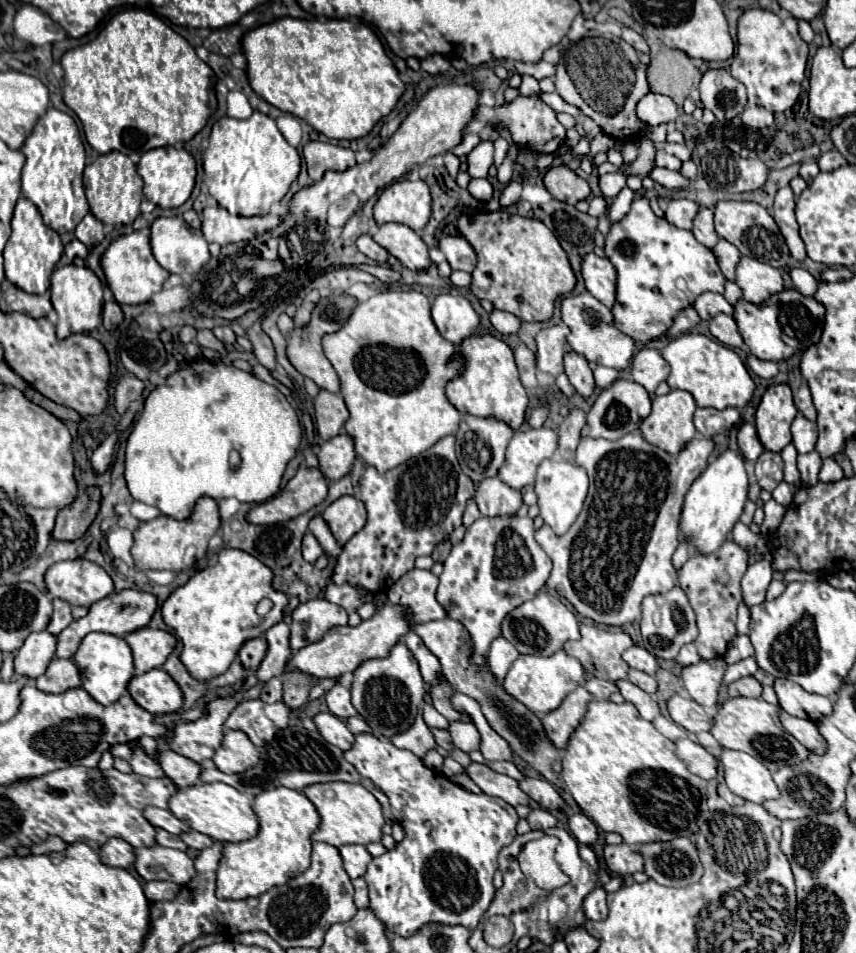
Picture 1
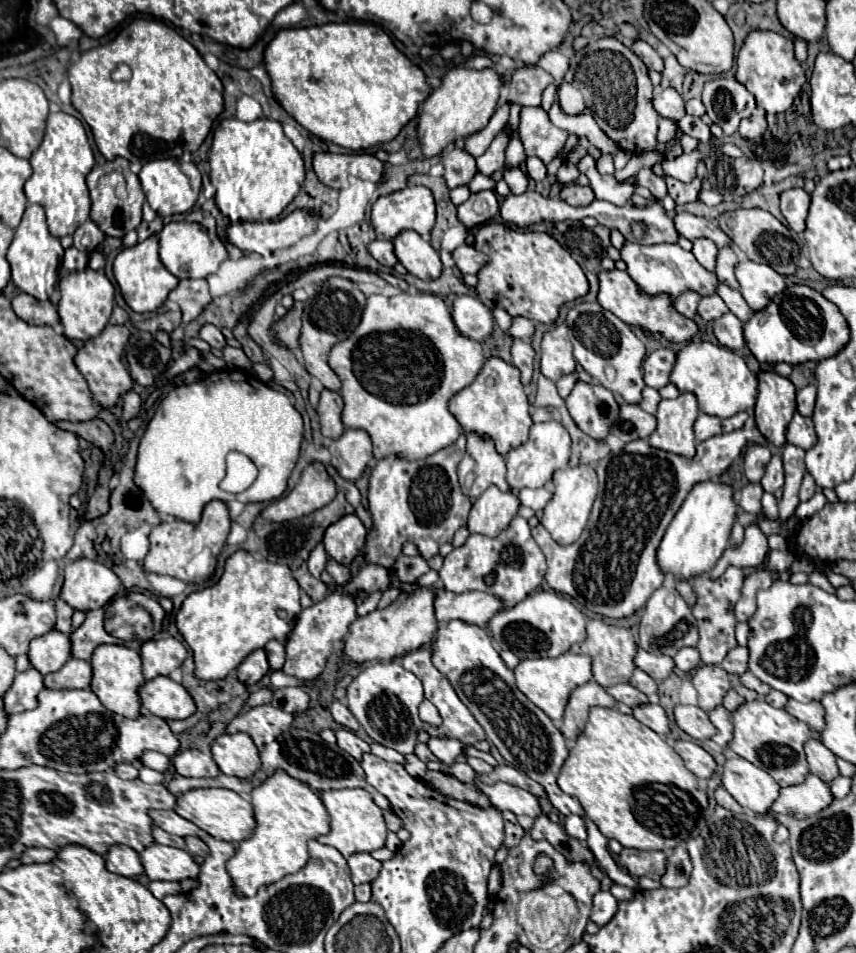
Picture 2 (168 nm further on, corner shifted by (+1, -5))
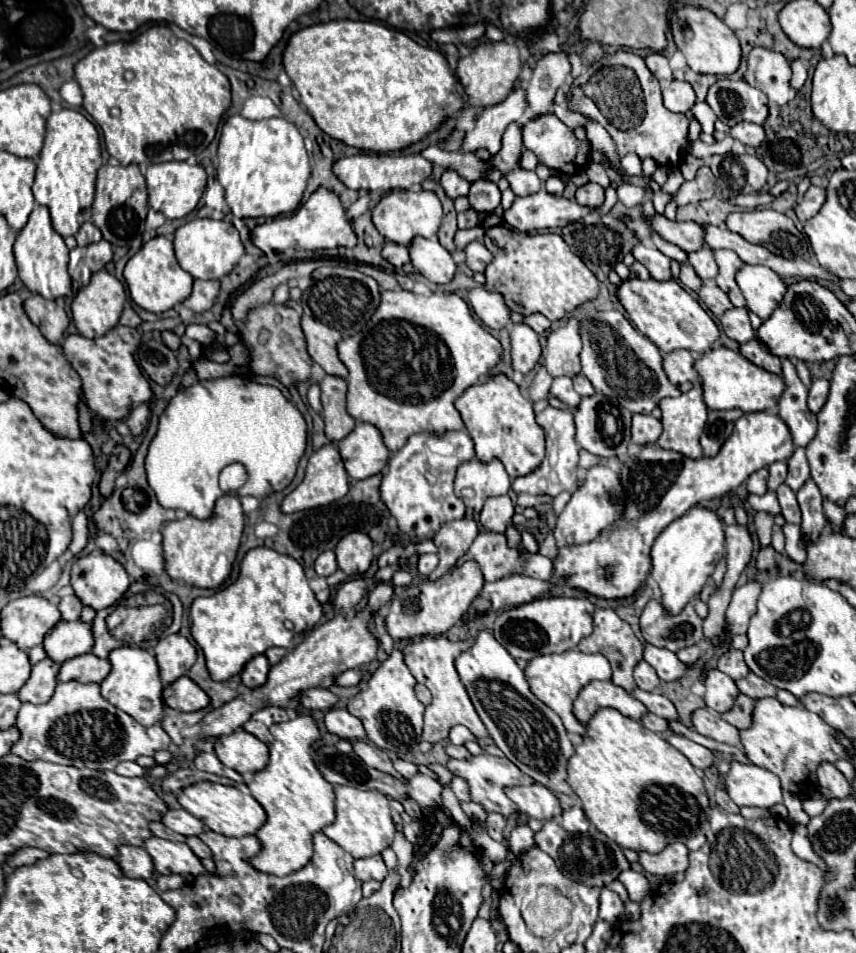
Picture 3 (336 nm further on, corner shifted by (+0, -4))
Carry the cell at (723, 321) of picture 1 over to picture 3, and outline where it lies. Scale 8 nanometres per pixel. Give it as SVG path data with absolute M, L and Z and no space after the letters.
M731 308L721 316L721 326L725 330L725 334L733 340L737 340L739 344L749 342L751 338L755 338L755 330L751 328L749 322L749 310L747 308Z

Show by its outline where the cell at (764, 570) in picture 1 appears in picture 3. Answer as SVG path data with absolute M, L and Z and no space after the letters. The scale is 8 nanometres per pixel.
M747 582L747 584L735 588L729 608L727 608L727 614L725 614L729 634L745 634L747 632L749 618L755 612L755 602L759 598L759 592L761 592L761 586L757 582Z

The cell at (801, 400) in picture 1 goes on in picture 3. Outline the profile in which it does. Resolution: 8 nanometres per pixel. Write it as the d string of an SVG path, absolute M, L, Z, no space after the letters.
M823 378L813 380L809 388L809 410L817 414L827 402L827 396L829 396L829 380L823 380Z

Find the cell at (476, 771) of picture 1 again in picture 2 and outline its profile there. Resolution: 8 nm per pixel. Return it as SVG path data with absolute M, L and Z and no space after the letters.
M478 777L474 779L474 783L484 795L488 795L490 803L494 807L498 807L500 811L512 811L514 815L528 815L532 819L542 813L538 799L524 789L518 789L514 785L500 783L500 781L494 785L486 785L486 783L478 781Z

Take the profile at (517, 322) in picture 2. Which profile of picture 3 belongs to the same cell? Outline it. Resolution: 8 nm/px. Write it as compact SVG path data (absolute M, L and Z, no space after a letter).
M531 314L531 316L527 316L525 324L529 324L537 334L541 334L541 332L545 332L545 330L551 328L551 322L543 314Z

